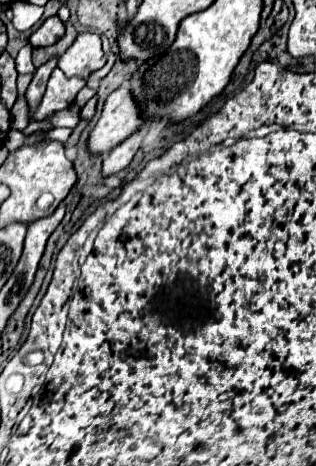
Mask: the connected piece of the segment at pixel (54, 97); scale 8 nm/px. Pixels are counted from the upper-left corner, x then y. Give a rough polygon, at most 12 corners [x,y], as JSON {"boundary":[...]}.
{"boundary":[[54,68],[32,120],[68,108],[86,84]]}

